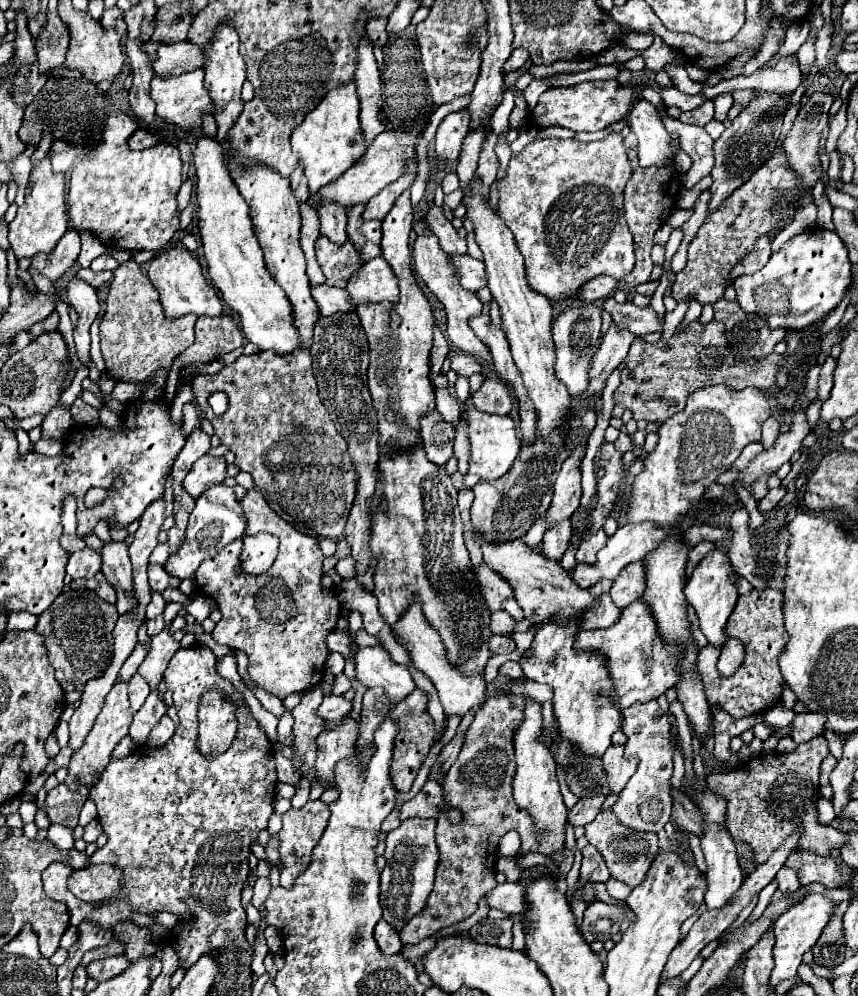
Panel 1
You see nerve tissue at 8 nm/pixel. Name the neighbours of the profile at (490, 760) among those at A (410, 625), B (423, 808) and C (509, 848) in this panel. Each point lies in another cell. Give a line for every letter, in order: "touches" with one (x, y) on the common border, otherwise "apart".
A: touches (485, 704)
B: touches (442, 799)
C: touches (506, 833)

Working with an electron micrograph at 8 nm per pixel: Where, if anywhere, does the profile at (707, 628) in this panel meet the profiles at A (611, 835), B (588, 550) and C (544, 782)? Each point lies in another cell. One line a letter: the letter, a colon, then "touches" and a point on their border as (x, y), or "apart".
A: apart
B: apart
C: apart

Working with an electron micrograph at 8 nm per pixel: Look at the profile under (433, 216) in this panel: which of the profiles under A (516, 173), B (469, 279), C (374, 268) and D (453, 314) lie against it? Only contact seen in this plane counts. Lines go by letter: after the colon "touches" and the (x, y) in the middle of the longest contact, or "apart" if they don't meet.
A: apart
B: touches (457, 253)
C: apart
D: touches (439, 243)

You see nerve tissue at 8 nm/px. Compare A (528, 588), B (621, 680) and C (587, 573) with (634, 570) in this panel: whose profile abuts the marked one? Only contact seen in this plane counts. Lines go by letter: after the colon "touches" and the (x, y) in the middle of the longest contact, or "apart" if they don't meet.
A: touches (614, 602)
B: touches (631, 603)
C: touches (624, 567)

